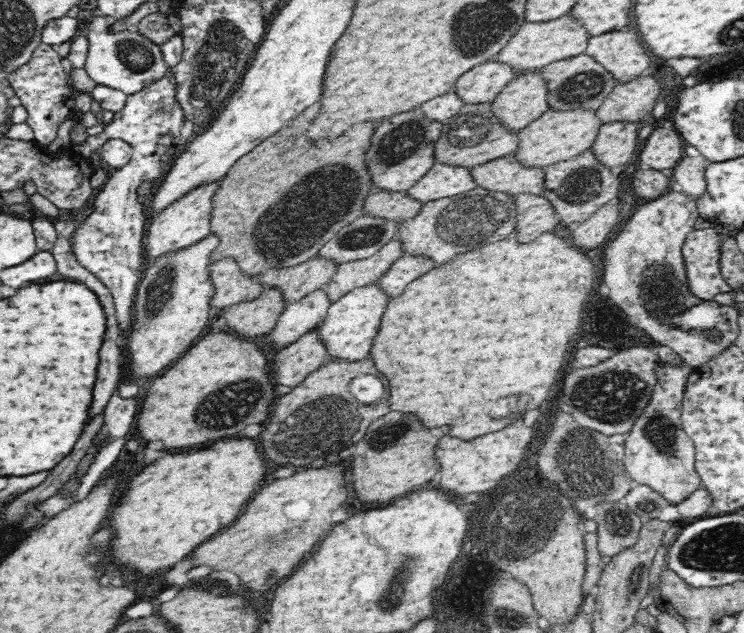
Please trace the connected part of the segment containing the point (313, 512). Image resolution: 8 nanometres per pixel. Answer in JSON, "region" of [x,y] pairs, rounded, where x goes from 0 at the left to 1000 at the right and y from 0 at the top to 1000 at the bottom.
{"region":[[[437,720],[425,722],[419,730],[417,742],[406,742],[398,746],[395,752],[384,752],[384,755],[374,755],[368,761],[363,761],[358,771],[352,771],[344,787],[339,790],[339,796],[333,796],[333,803],[325,809],[325,815],[317,821],[317,828],[312,828],[309,834],[298,837],[296,844],[290,844],[285,853],[274,856],[261,875],[266,882],[269,891],[285,891],[288,897],[302,897],[312,904],[315,915],[325,913],[327,923],[332,929],[349,929],[352,916],[358,913],[360,900],[374,894],[379,904],[376,907],[390,907],[403,885],[425,863],[425,856],[430,853],[430,847],[446,831],[446,809],[473,793],[474,785],[470,777],[470,761],[468,761],[468,742],[462,733],[440,733],[435,739],[430,739],[437,731]]]}

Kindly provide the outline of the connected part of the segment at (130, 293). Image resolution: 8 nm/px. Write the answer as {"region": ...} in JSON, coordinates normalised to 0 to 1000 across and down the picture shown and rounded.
{"region":[[[220,123],[191,145],[172,152],[167,174],[153,180],[137,210],[117,215],[113,227],[99,232],[105,243],[120,251],[129,235],[151,220],[165,221],[179,235],[173,259],[145,270],[148,284],[126,316],[124,335],[101,354],[91,374],[103,412],[151,460],[161,524],[168,534],[180,518],[180,480],[192,442],[191,430],[199,414],[194,376],[199,368],[203,338],[199,325],[188,316],[185,300],[194,288],[208,288],[223,280],[239,250],[238,231],[247,188],[234,158],[234,147],[235,134]]]}

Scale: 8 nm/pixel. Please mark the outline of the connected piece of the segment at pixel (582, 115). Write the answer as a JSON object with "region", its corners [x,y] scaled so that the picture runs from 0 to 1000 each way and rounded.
{"region":[[[739,171],[723,190],[698,205],[702,226],[694,246],[703,259],[730,264],[747,259],[749,254],[767,253],[788,235],[798,232],[812,194],[812,188],[805,182],[805,172]]]}

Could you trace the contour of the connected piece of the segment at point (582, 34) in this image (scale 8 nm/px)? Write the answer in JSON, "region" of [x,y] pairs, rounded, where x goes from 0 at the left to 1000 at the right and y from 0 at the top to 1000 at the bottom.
{"region":[[[755,24],[753,28],[730,33],[710,33],[683,65],[683,70],[667,88],[677,98],[688,101],[698,114],[712,109],[727,109],[746,95],[777,88],[789,82],[796,52],[782,28]]]}

